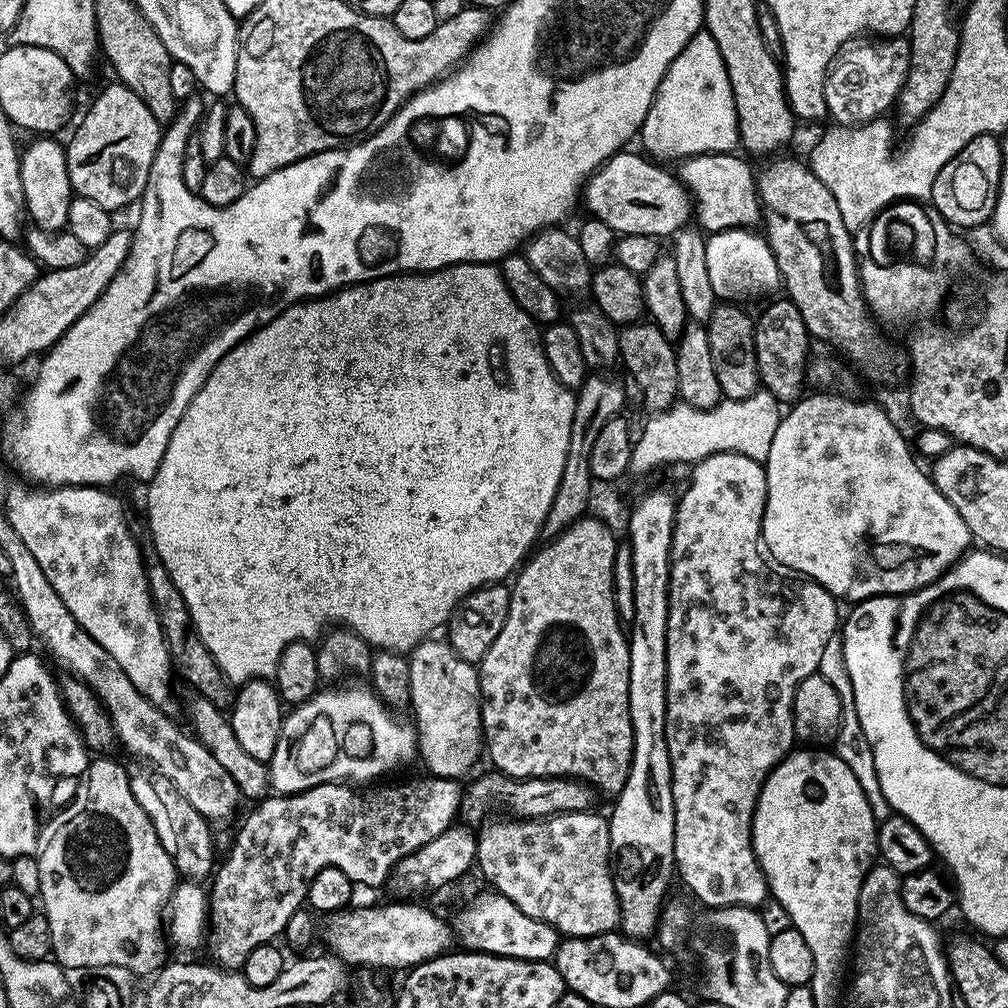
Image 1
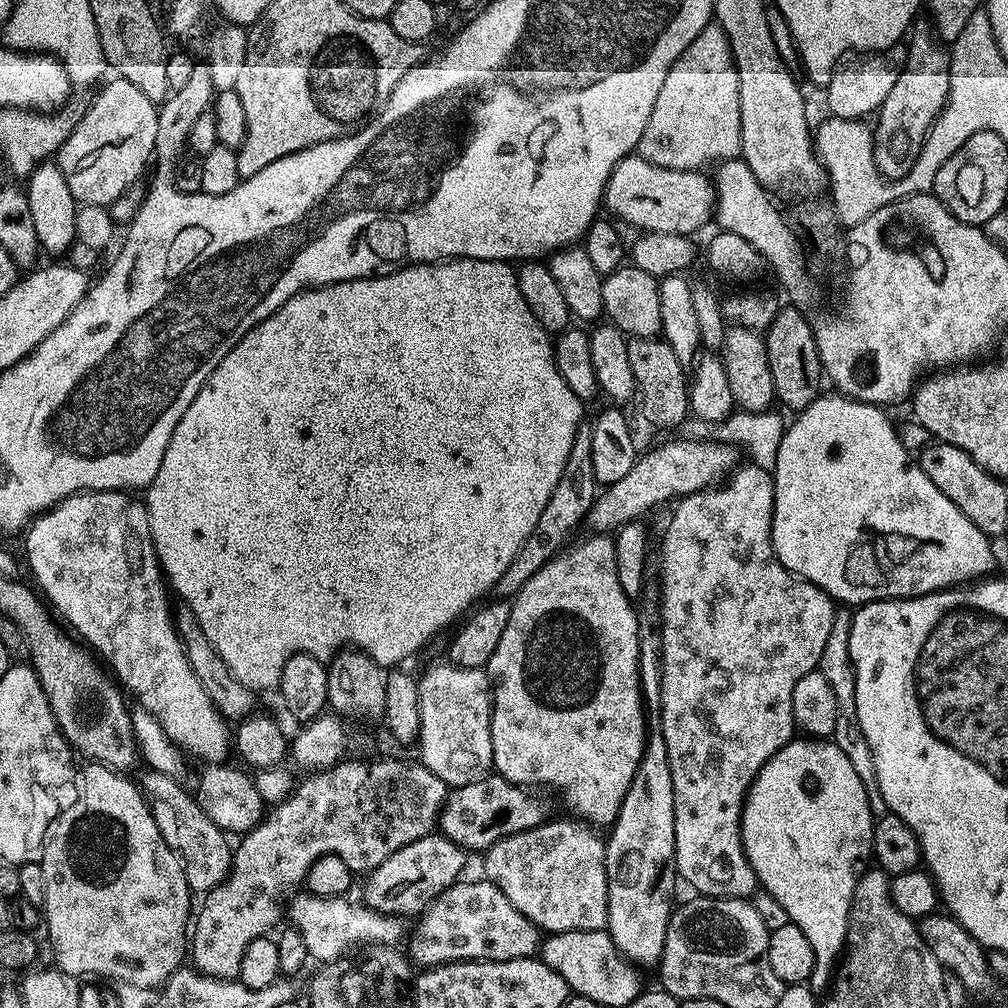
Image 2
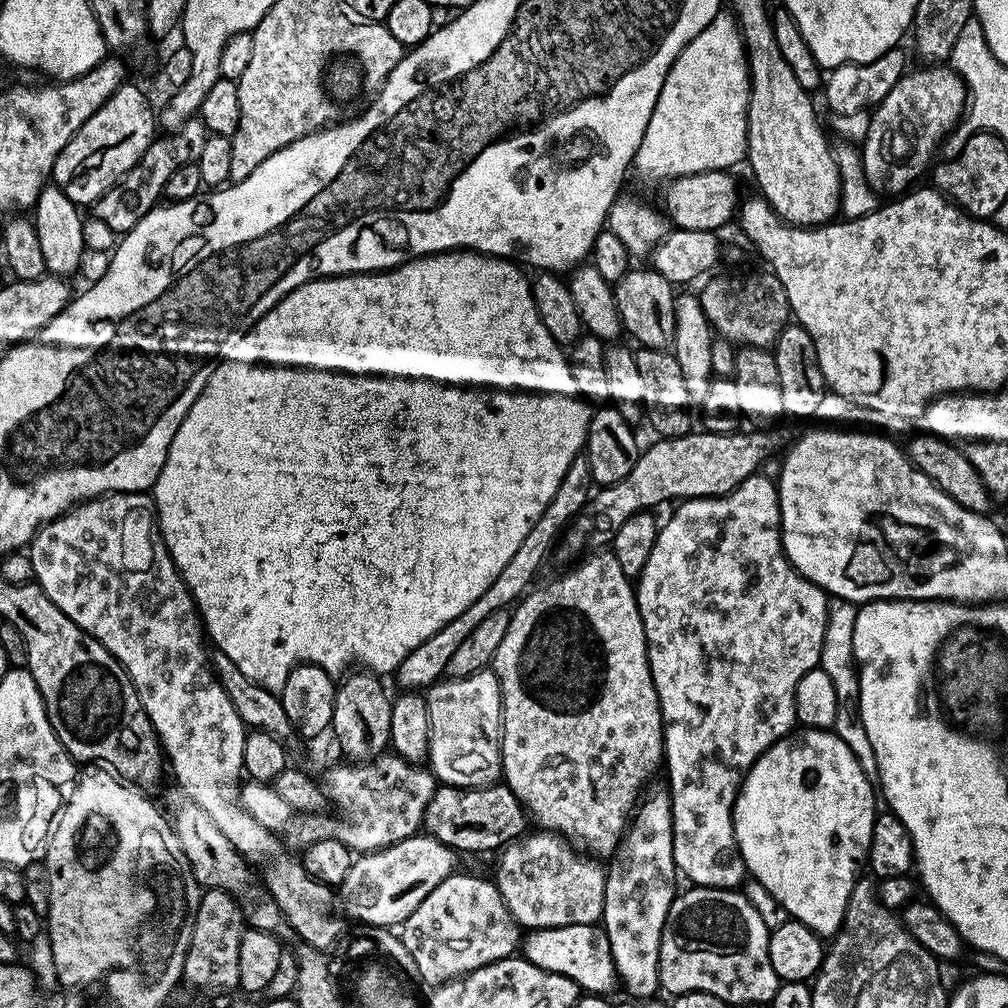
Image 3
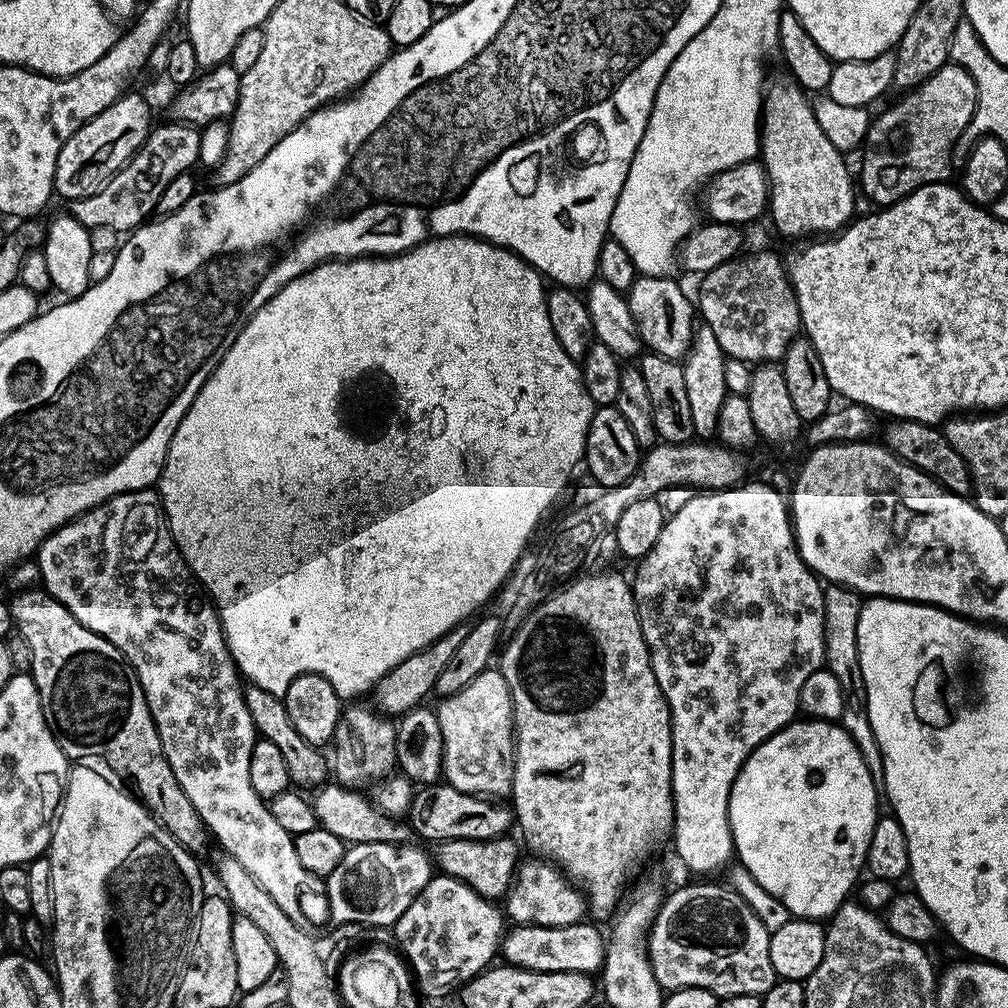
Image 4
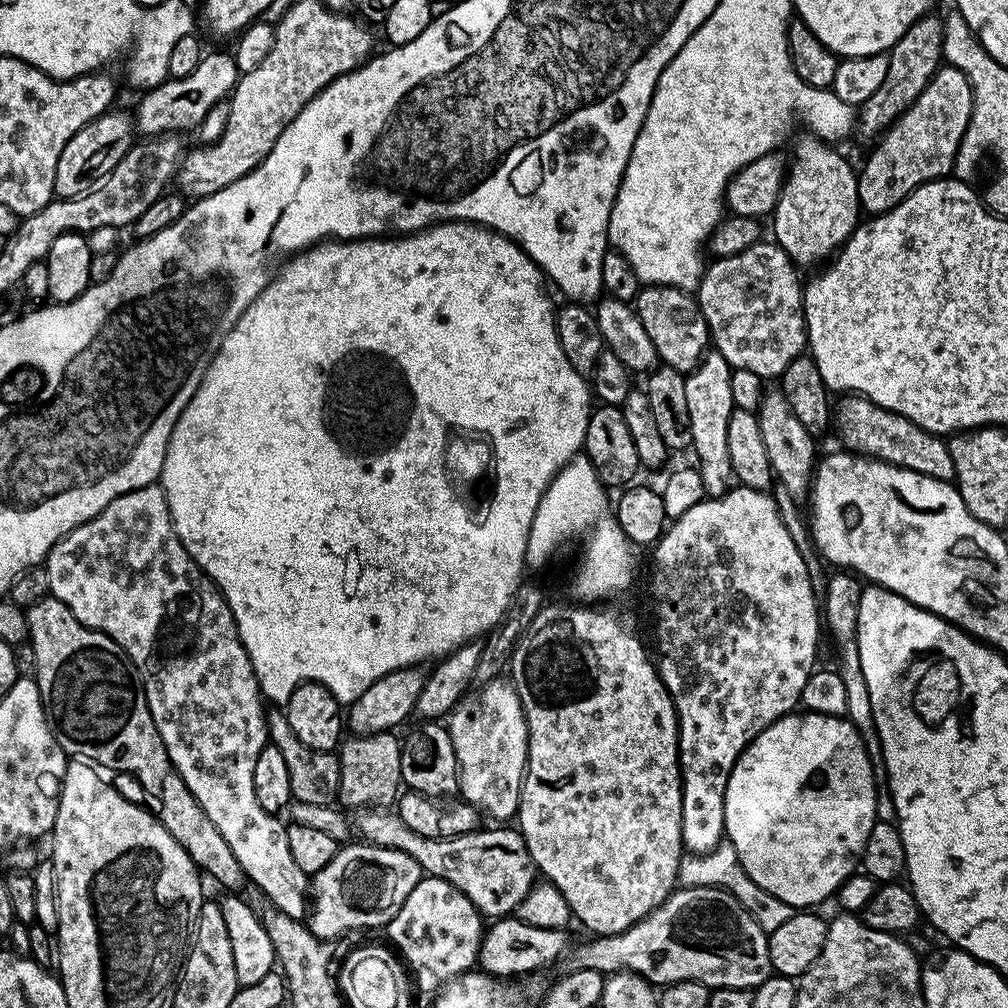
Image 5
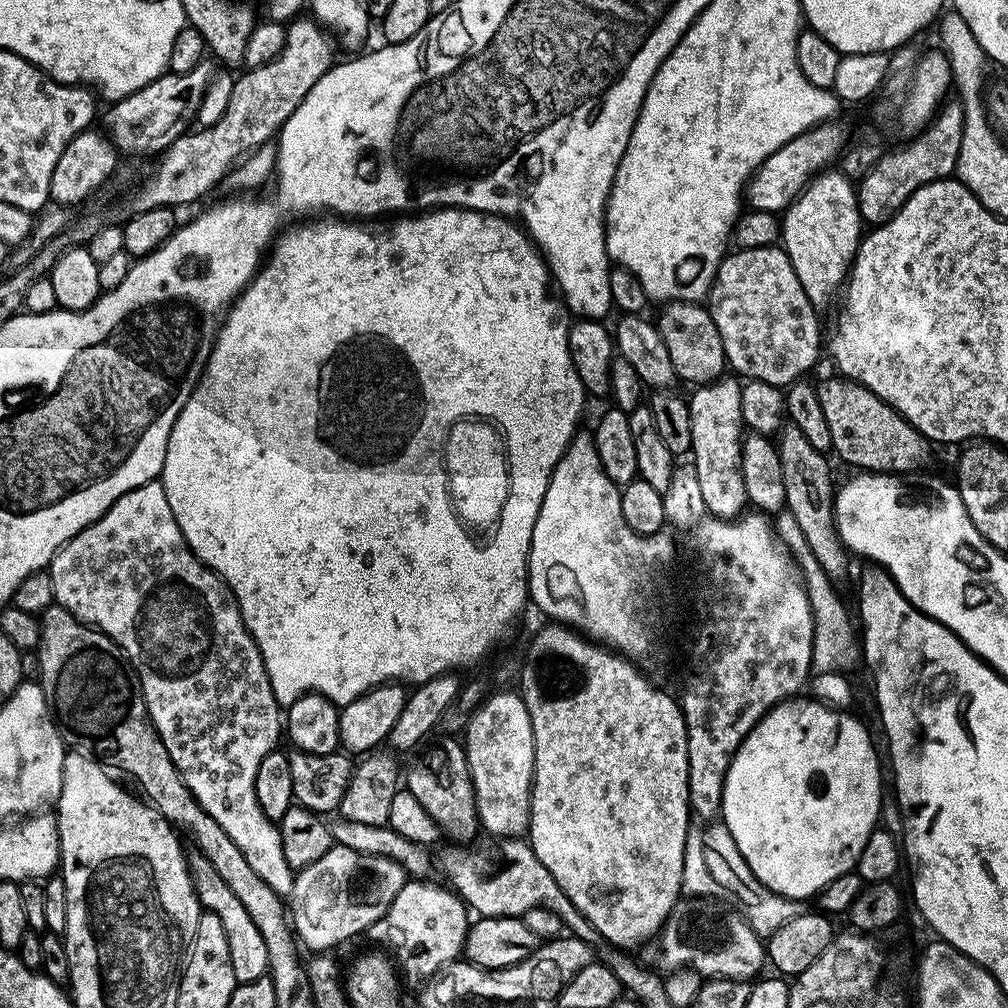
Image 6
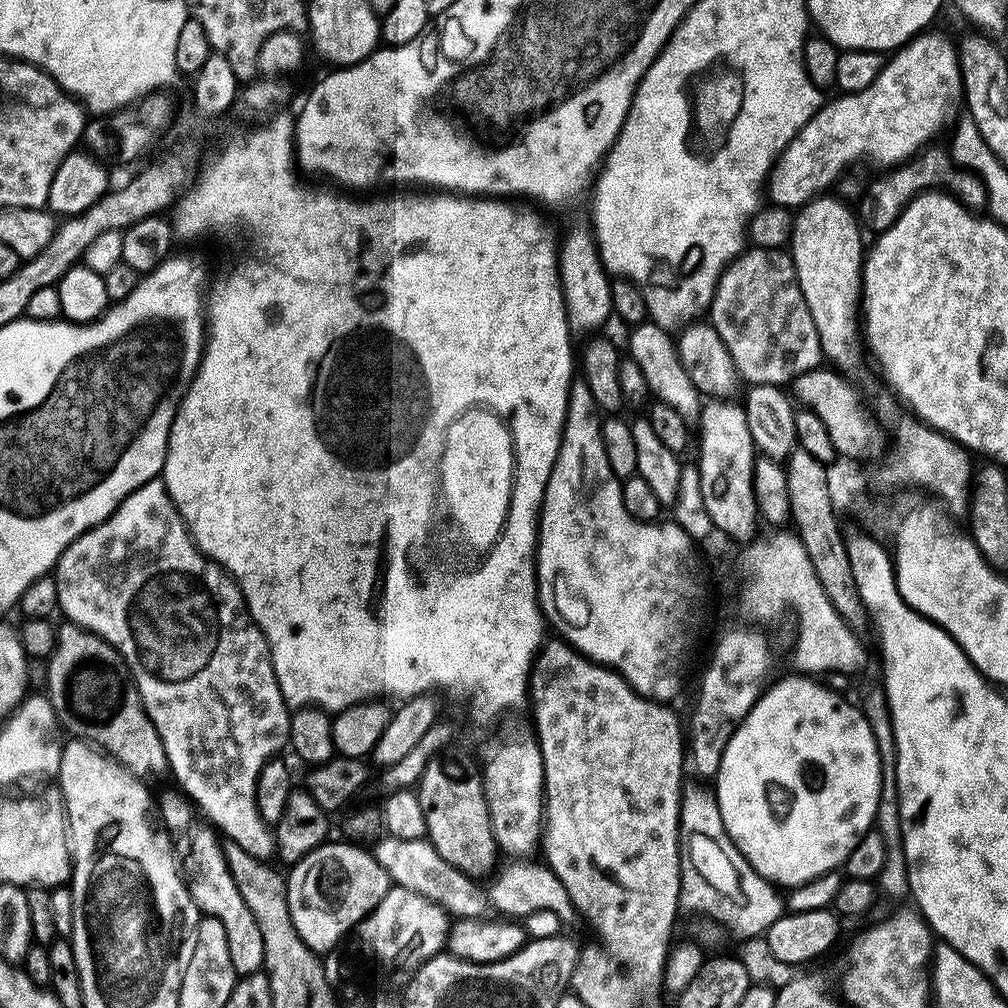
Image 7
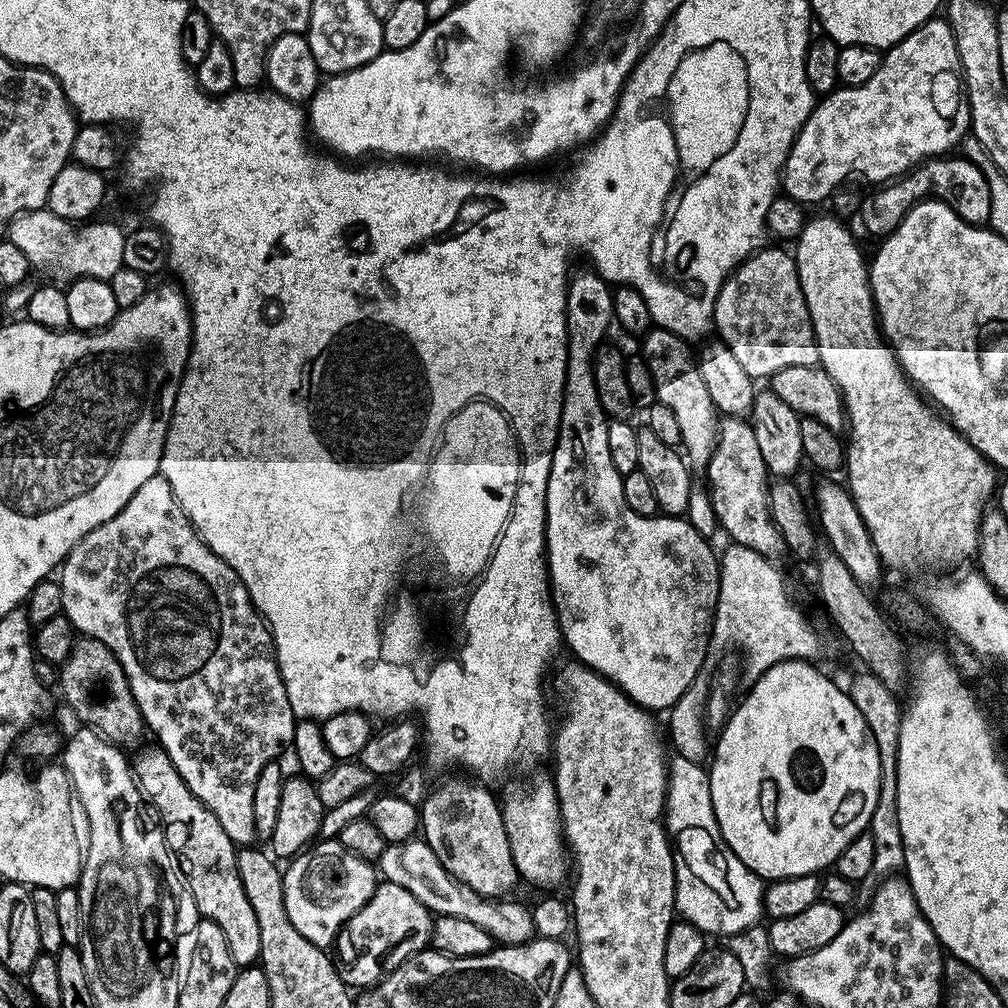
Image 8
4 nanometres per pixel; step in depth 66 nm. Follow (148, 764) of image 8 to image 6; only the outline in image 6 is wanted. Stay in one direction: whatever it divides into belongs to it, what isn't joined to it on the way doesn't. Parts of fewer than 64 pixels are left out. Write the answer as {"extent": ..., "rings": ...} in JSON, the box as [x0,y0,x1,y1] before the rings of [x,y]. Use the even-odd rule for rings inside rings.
{"extent":[187,851,267,985],"rings":[[[193,851],[187,861],[188,873],[192,876],[192,885],[196,888],[196,897],[200,900],[201,909],[218,914],[218,918],[222,918],[222,930],[226,930],[226,942],[230,942],[230,966],[234,966],[237,985],[267,976],[266,942],[262,939],[258,926],[254,926],[250,914],[246,914],[246,906],[238,902],[237,896],[230,891],[230,886],[226,886],[226,882],[218,878],[218,870],[210,866],[210,862],[201,852]]]}

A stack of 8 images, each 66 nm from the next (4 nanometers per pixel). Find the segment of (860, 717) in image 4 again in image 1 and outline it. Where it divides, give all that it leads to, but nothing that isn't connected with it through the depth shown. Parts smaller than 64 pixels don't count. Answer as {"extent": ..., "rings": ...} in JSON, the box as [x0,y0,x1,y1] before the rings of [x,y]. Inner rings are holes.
{"extent":[818,633,893,822],"rings":[[[841,633],[831,636],[830,641],[822,650],[822,662],[818,669],[818,675],[826,678],[834,690],[838,690],[838,702],[842,702],[842,722],[836,735],[834,751],[837,756],[850,766],[854,778],[858,778],[858,786],[862,786],[862,794],[866,794],[866,802],[870,802],[870,810],[877,822],[893,815],[893,810],[886,802],[886,794],[882,794],[882,782],[878,782],[878,770],[874,770],[874,754],[870,750],[870,742],[866,742],[866,734],[862,734],[862,722],[858,722],[858,710],[854,702],[854,686],[850,682],[850,674],[846,670],[846,658],[844,657],[844,639]]]}

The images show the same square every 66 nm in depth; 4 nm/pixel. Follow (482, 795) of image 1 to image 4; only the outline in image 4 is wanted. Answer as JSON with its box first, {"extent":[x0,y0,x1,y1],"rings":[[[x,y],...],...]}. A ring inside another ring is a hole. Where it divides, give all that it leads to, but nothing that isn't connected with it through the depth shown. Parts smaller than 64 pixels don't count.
{"extent":[407,782,514,842],"rings":[[[437,782],[431,786],[424,786],[419,789],[413,795],[412,798],[412,806],[408,809],[407,819],[410,821],[410,828],[413,833],[416,832],[418,835],[421,836],[424,840],[436,840],[435,842],[443,842],[446,840],[493,840],[494,838],[498,838],[499,836],[505,835],[509,830],[508,827],[513,827],[514,824],[514,813],[509,807],[507,803],[504,802],[497,802],[495,799],[492,798],[485,798],[482,796],[472,796],[469,792],[463,792],[462,790],[458,790],[454,786],[450,786],[446,782]]]}

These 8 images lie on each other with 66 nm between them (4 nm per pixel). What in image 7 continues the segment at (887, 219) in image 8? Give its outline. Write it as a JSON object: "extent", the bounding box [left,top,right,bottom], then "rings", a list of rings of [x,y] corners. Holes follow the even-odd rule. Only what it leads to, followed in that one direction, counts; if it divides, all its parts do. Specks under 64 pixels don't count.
{"extent":[858,146,988,234],"rings":[[[929,146],[911,160],[881,171],[877,180],[876,177],[869,179],[868,189],[858,201],[858,219],[867,231],[869,228],[872,234],[879,234],[894,226],[894,222],[898,222],[898,218],[906,210],[906,206],[910,206],[912,199],[929,190],[947,190],[961,204],[973,210],[983,209],[987,205],[988,195],[979,176],[975,172],[961,170],[953,164],[947,147],[936,147]]]}

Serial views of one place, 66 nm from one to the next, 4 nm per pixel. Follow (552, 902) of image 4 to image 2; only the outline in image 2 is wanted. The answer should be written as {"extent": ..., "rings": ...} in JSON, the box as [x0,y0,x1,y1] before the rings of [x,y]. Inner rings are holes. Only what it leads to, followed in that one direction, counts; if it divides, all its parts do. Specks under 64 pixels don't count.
{"extent":[483,818,608,933],"rings":[[[567,818],[568,820],[549,819],[543,824],[539,824],[537,828],[531,828],[525,832],[518,834],[510,834],[506,838],[502,838],[498,842],[494,842],[494,846],[490,846],[483,853],[484,872],[483,875],[491,884],[496,884],[498,890],[502,890],[502,894],[506,894],[506,898],[510,898],[510,902],[514,907],[522,913],[526,918],[530,918],[530,922],[534,922],[536,927],[545,933],[553,932],[599,932],[607,925],[608,922],[608,879],[606,878],[606,866],[604,865],[604,846],[605,841],[599,836],[597,829],[587,822],[581,822],[576,818]]]}

